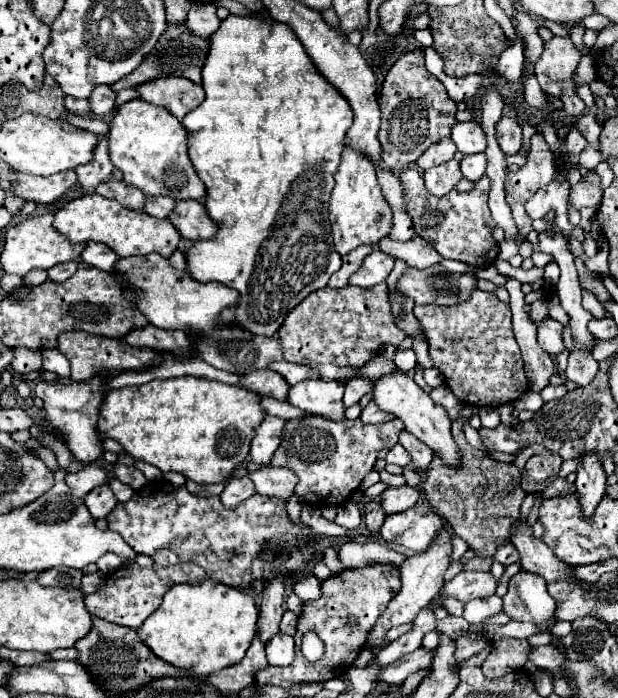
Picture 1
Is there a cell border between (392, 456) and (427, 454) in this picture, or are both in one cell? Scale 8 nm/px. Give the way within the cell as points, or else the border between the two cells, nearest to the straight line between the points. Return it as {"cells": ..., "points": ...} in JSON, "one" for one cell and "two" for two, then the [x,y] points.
{"cells":"two","points":[[398,442],[407,450],[407,453],[411,455],[411,467]]}

